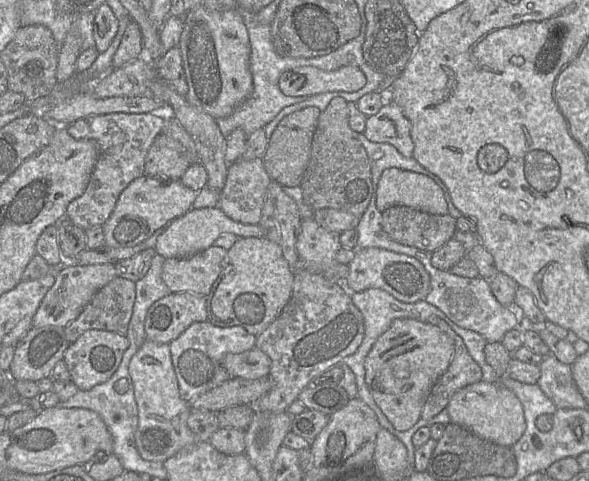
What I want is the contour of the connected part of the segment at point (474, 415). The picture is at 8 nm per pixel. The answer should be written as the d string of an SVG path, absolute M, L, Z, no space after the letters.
M479 381L457 391L447 405L450 422L467 428L492 443L512 447L524 434L526 422L517 396L501 384Z

